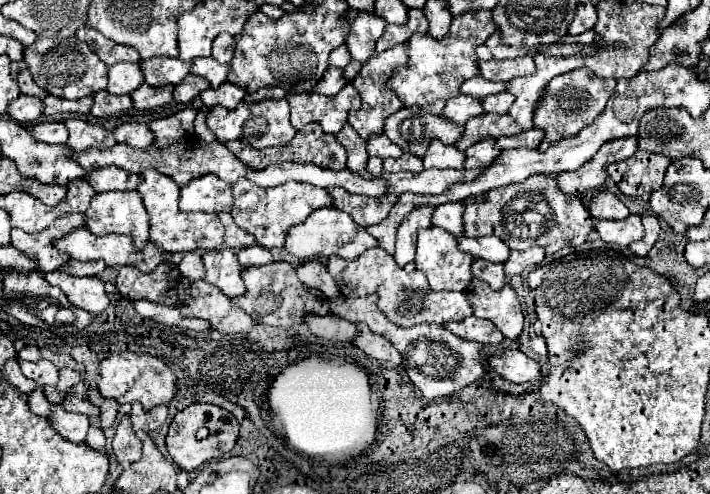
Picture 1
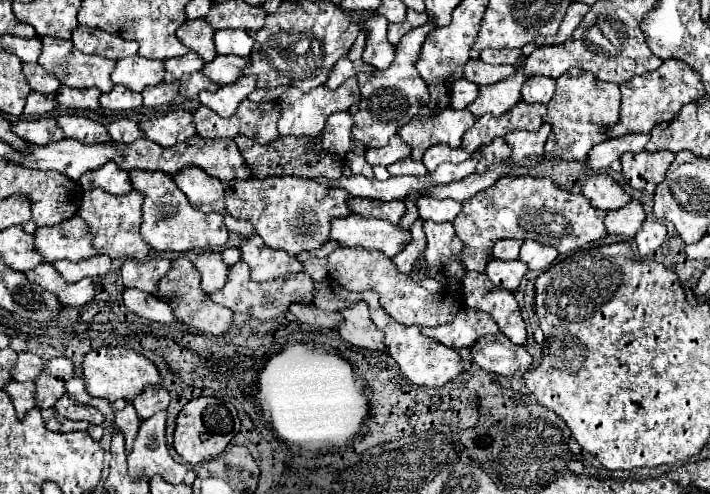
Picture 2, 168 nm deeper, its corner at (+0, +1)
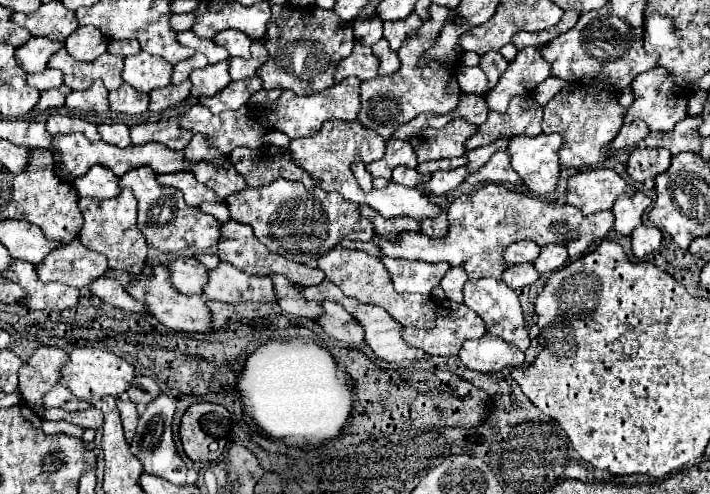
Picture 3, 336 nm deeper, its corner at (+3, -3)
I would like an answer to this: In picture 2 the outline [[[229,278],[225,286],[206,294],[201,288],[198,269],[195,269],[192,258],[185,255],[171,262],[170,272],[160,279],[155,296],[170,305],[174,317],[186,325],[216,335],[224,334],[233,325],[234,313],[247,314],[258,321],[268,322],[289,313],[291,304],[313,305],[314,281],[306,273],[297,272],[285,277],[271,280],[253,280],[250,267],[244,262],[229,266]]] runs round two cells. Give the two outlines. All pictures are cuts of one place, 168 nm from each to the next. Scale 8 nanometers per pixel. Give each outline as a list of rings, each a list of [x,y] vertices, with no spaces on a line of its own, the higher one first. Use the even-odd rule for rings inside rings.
[[[185,255],[171,262],[170,272],[160,279],[155,296],[170,305],[174,317],[179,321],[202,331],[202,333],[221,335],[233,325],[234,313],[232,310],[211,301],[209,294],[206,294],[201,288],[199,272],[198,269],[195,269],[192,258],[189,259]]]
[[[236,262],[229,266],[229,278],[225,286],[209,294],[211,301],[232,310],[235,314],[247,314],[257,318],[258,321],[268,322],[289,313],[291,304],[313,305],[314,281],[306,273],[297,272],[285,277],[273,278],[271,280],[253,280],[250,267],[244,262]]]

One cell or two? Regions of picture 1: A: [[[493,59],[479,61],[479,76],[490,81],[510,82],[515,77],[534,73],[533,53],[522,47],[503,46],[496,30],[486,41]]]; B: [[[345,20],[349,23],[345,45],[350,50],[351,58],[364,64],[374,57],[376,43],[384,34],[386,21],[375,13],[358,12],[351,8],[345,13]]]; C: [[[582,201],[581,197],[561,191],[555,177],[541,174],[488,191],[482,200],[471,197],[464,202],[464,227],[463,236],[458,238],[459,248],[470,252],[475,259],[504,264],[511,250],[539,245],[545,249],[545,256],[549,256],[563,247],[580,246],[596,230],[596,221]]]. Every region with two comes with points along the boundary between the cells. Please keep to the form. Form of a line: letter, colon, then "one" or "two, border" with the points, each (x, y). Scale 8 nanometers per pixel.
A: two, border (531, 52), (517, 58), (493, 59)
B: one
C: two, border (462, 236), (477, 238), (485, 235), (494, 235), (510, 250)

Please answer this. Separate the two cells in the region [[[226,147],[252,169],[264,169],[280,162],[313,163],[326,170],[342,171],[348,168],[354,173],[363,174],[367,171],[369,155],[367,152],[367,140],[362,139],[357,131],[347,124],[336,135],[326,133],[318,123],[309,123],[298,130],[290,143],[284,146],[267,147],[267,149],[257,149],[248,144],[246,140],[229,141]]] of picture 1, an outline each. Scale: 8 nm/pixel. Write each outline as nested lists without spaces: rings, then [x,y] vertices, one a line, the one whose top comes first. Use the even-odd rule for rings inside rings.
[[[309,123],[309,125],[302,127],[302,130],[296,132],[292,141],[284,146],[257,149],[248,144],[246,140],[229,141],[225,145],[230,148],[230,151],[232,151],[242,163],[255,170],[261,170],[280,162],[313,163],[318,167],[332,171],[342,171],[347,169],[346,149],[343,147],[342,143],[338,142],[338,139],[334,134],[323,131],[318,123]]]
[[[349,124],[343,127],[335,136],[347,151],[348,170],[359,174],[367,171],[369,159],[367,140],[362,139],[357,131]]]

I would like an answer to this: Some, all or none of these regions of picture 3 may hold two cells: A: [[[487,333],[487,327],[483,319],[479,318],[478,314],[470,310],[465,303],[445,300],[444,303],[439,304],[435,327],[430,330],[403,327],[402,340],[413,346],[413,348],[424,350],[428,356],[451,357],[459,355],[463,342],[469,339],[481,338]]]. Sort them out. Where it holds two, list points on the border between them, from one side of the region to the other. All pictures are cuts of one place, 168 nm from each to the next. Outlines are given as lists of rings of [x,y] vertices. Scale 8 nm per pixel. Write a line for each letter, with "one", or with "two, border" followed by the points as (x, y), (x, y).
A: one

